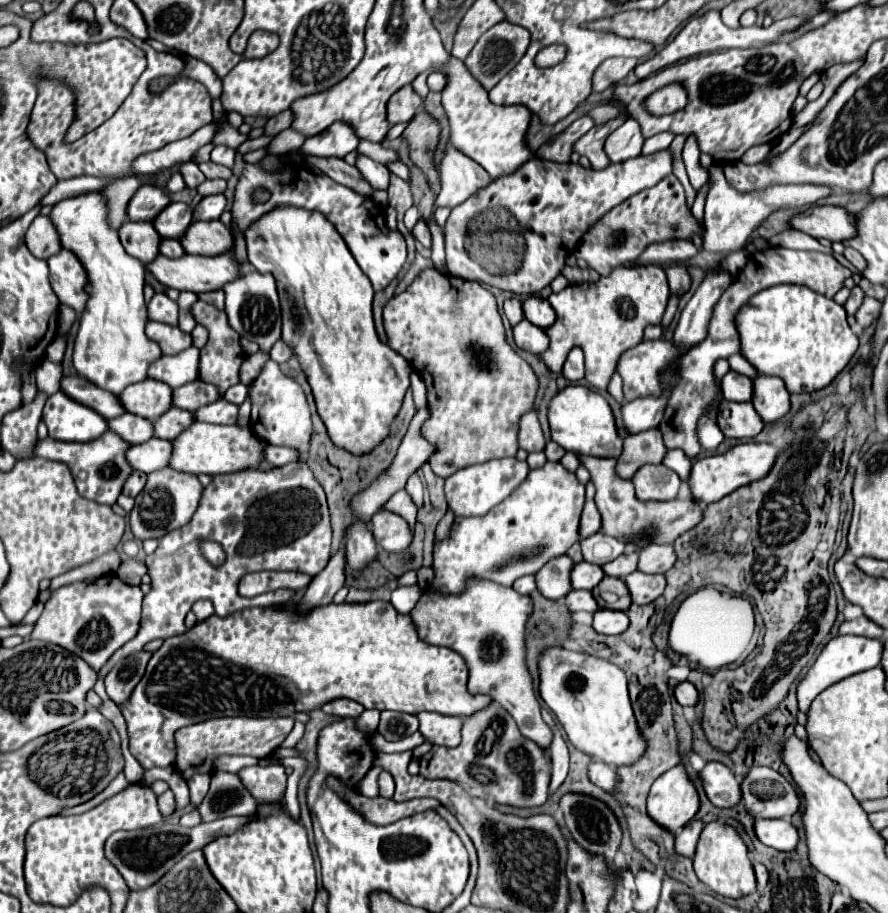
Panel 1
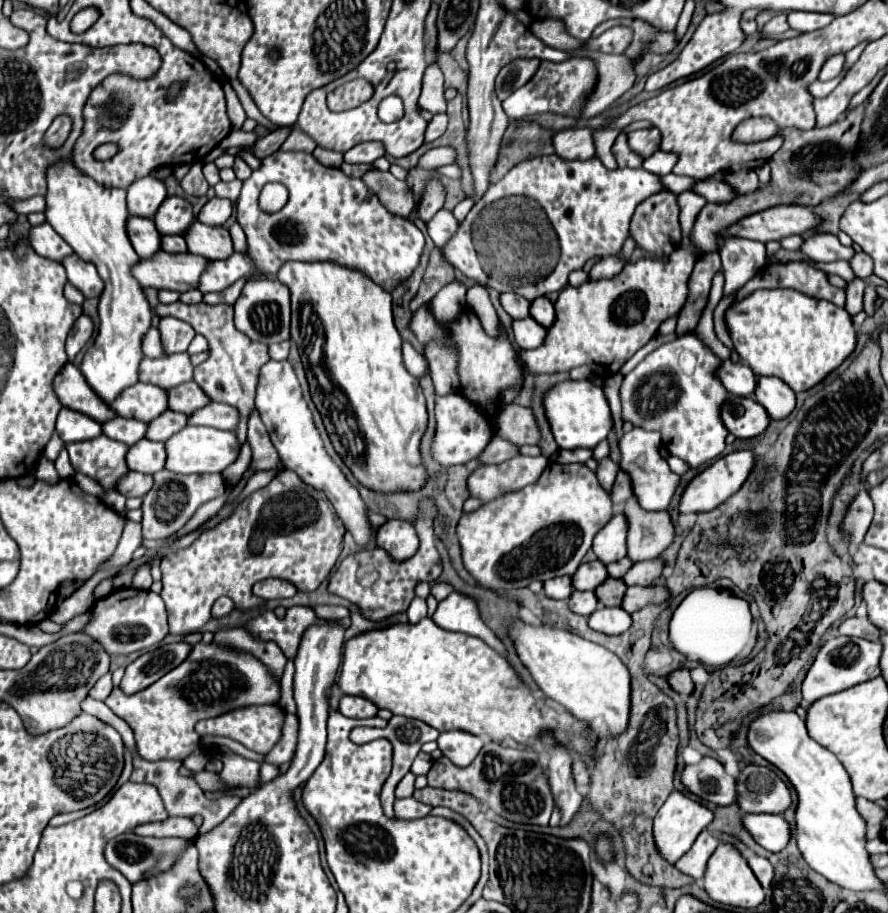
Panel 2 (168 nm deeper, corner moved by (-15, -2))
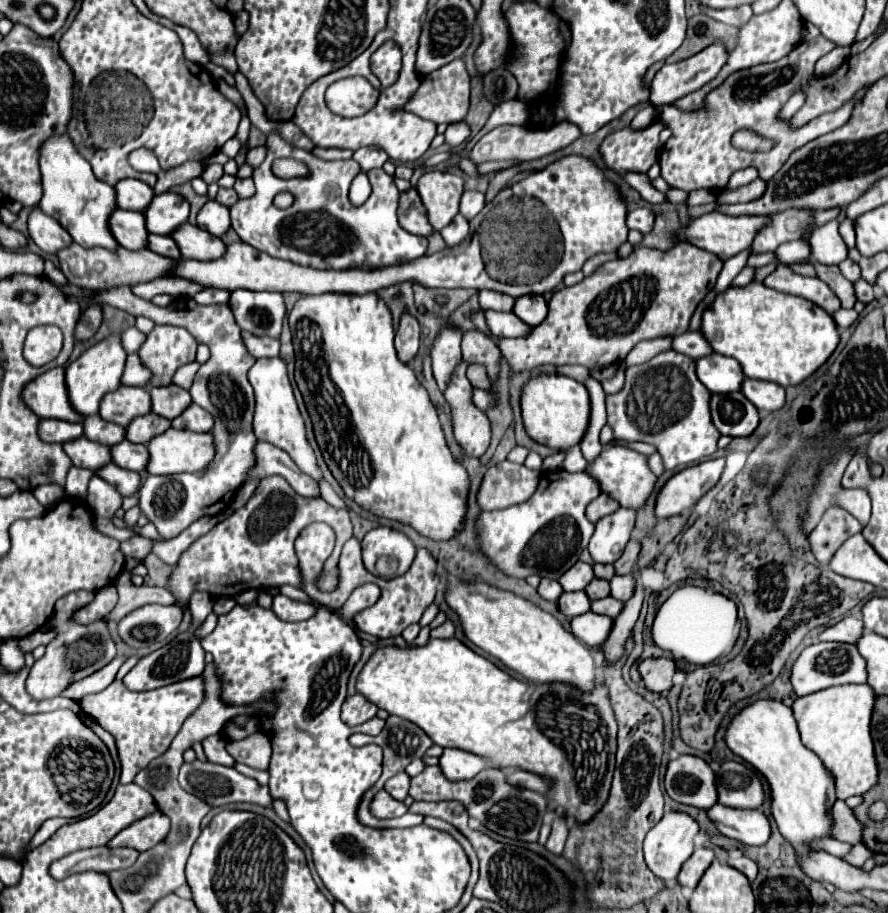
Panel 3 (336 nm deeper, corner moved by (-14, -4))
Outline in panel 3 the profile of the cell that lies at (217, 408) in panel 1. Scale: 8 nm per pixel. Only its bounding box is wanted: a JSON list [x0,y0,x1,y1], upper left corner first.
[172,404,214,432]

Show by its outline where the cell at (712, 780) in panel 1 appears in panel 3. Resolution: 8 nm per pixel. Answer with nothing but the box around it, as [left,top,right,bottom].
[664,756,716,808]

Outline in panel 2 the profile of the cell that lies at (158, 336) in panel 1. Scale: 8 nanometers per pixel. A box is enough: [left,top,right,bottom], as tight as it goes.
[143,328,167,358]

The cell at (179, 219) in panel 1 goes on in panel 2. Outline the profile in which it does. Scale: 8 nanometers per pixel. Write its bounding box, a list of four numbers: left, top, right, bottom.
[153,196,195,234]

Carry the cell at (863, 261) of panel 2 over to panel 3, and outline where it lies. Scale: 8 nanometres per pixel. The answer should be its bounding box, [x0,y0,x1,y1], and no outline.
[838,258,860,282]

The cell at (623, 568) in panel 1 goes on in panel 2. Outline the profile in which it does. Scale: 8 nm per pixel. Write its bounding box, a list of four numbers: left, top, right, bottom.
[607,558,633,578]

